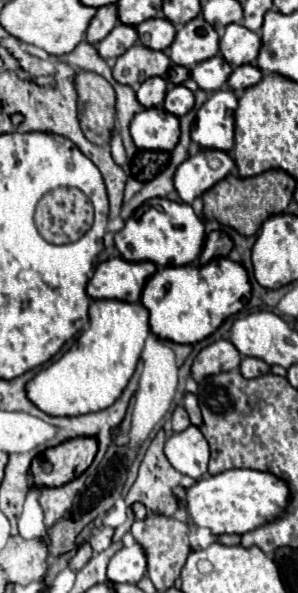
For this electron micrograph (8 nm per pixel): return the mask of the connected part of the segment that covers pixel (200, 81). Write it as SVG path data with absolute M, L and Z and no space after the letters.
M214 56L212 60L204 60L190 70L190 78L198 84L204 92L216 92L226 84L232 68L226 64L222 56Z

